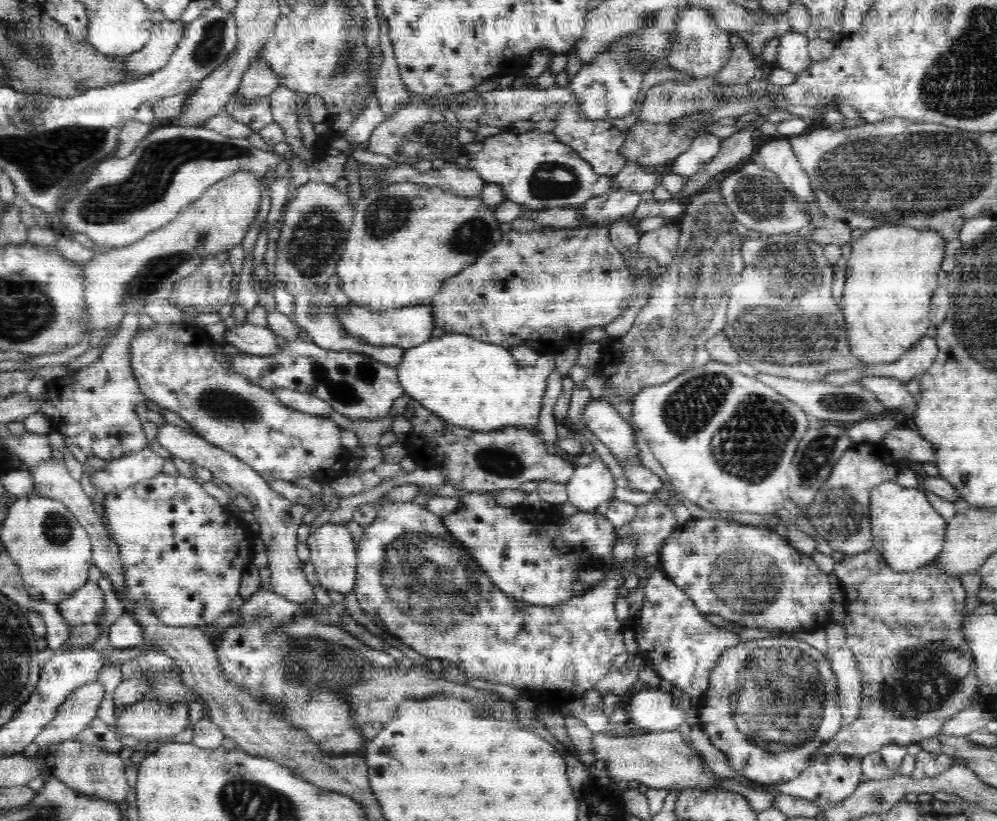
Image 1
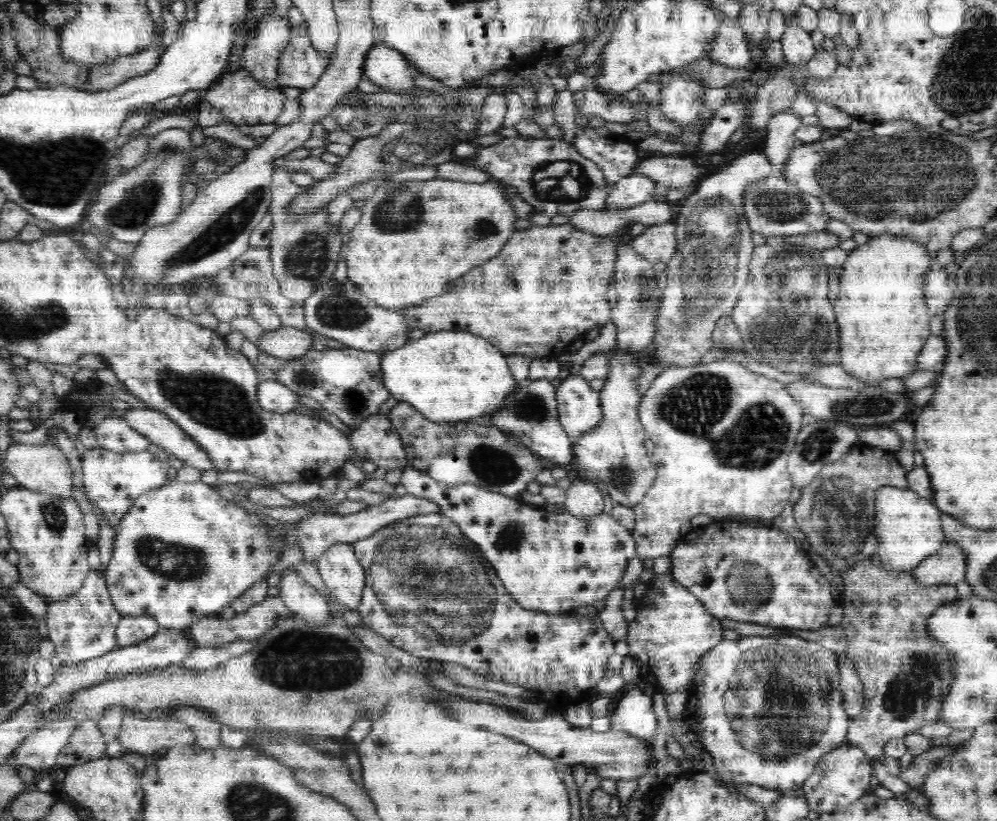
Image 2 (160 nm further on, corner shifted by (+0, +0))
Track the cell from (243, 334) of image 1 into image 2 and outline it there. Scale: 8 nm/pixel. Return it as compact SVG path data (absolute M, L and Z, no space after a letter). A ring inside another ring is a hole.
M281 326L276 330L264 330L257 346L262 353L288 360L312 349L312 339L312 334L306 329Z

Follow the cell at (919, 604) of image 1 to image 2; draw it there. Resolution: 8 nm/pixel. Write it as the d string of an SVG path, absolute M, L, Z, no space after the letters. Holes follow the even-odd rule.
M877 554L866 558L866 560L860 560L859 564L852 566L850 570L846 570L841 577L843 578L844 590L840 601L843 604L844 617L841 618L838 625L844 629L845 641L848 643L847 654L850 656L850 659L852 659L852 663L856 665L856 673L858 673L860 681L862 681L862 685L864 685L865 697L863 700L862 713L858 717L849 720L845 744L857 746L862 749L869 758L876 759L883 754L884 745L886 745L888 741L891 741L893 738L906 738L908 735L918 734L920 728L935 724L938 722L938 718L940 718L944 698L948 696L950 686L952 686L952 682L954 682L954 678L956 678L956 675L954 675L954 672L956 672L956 658L953 658L950 651L946 651L939 642L936 642L935 639L931 637L931 634L928 634L927 620L940 606L958 599L958 593L956 592L955 585L952 584L920 586L919 583L915 581L912 571L888 571L883 567L881 558Z

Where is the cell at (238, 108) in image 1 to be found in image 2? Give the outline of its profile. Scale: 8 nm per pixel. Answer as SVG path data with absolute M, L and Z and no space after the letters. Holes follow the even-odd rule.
M242 68L232 73L225 73L203 96L206 103L220 109L222 116L228 117L235 125L261 125L274 123L282 112L287 96L280 89L260 85L250 71Z

